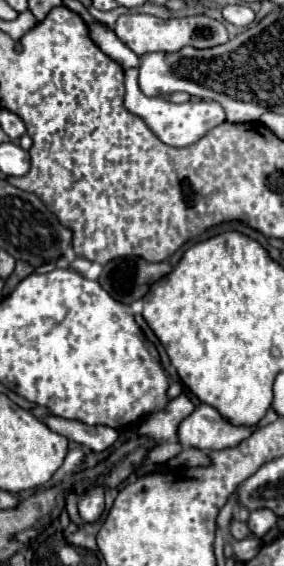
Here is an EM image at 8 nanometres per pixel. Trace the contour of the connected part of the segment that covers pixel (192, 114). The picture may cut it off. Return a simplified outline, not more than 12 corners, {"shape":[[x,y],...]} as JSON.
{"shape":[[125,70],[125,108],[167,146],[191,146],[225,122],[217,102],[173,104]]}

